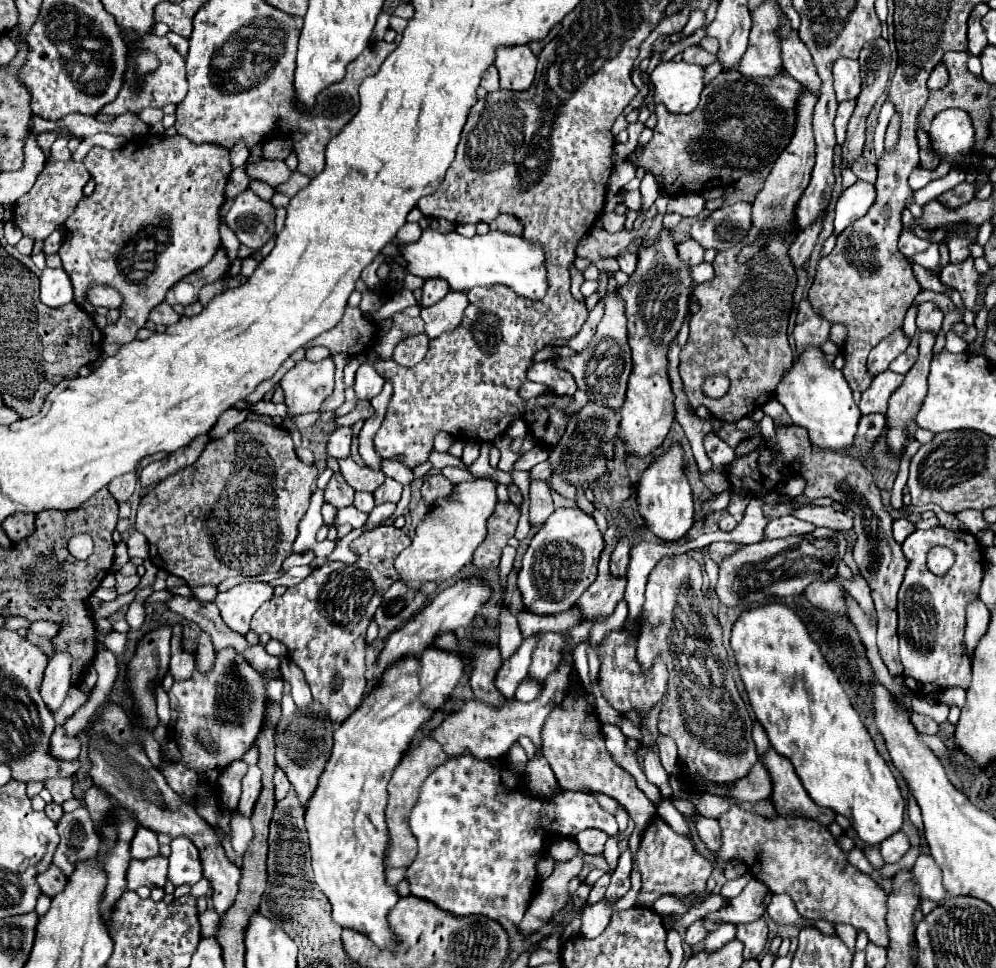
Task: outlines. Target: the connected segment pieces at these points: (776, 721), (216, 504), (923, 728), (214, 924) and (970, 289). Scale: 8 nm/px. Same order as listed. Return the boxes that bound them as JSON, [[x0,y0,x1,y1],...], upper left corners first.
[[731,604,905,846],[135,420,317,586],[911,712,939,734],[199,912,219,938],[939,258,979,310]]

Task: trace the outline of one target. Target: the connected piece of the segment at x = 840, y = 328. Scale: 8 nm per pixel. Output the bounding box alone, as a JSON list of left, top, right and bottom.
[829,324,847,352]

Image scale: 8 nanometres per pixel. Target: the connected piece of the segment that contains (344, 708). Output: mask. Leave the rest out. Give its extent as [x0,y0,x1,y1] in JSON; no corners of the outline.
[251,526,411,724]

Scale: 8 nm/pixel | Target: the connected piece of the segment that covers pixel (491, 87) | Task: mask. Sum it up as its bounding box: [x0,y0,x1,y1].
[481,66,499,92]

